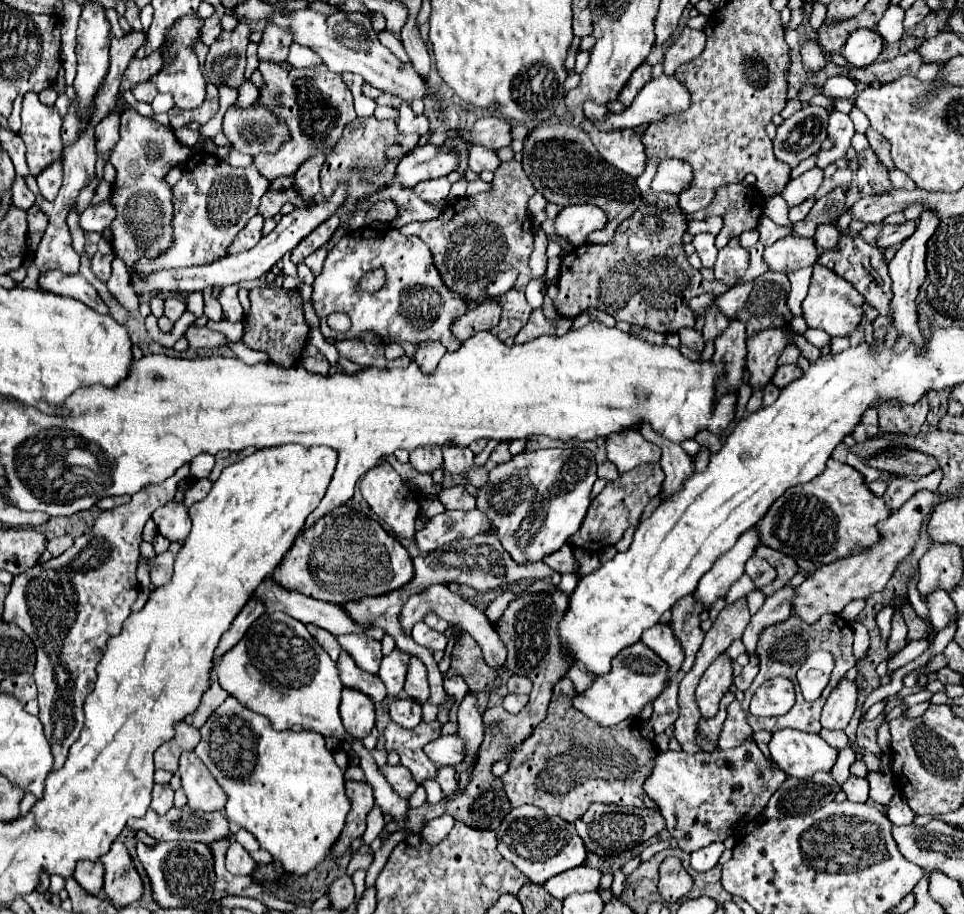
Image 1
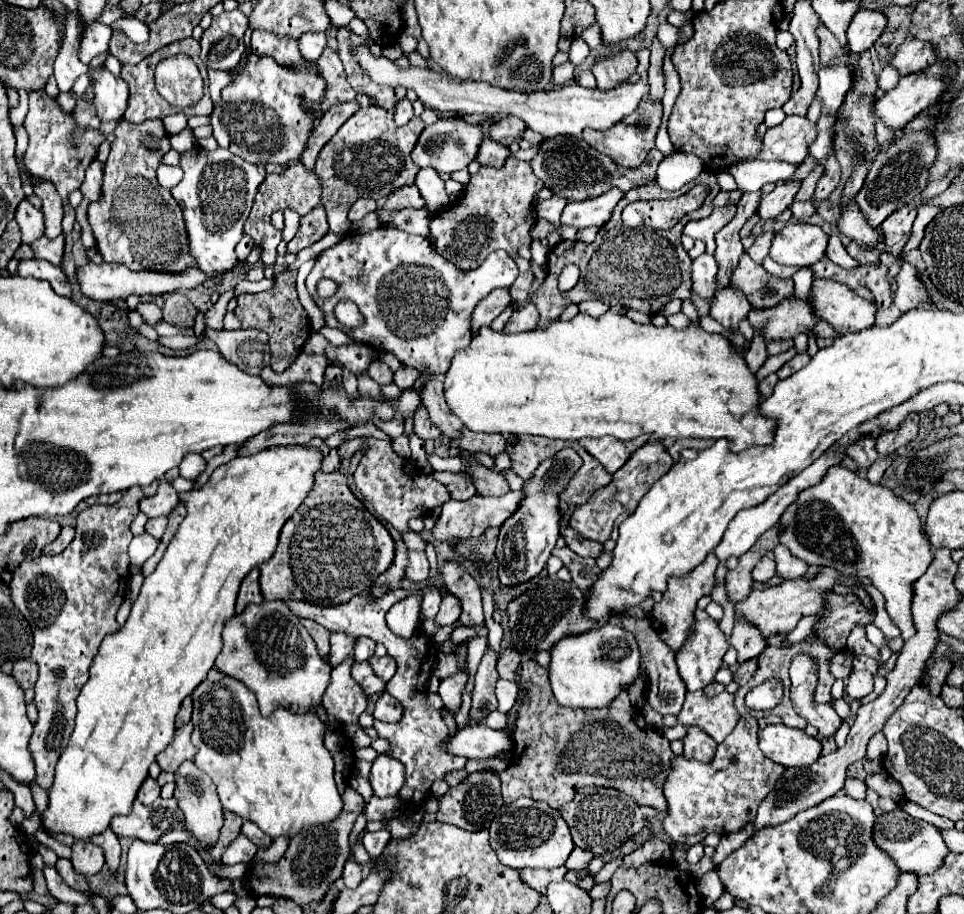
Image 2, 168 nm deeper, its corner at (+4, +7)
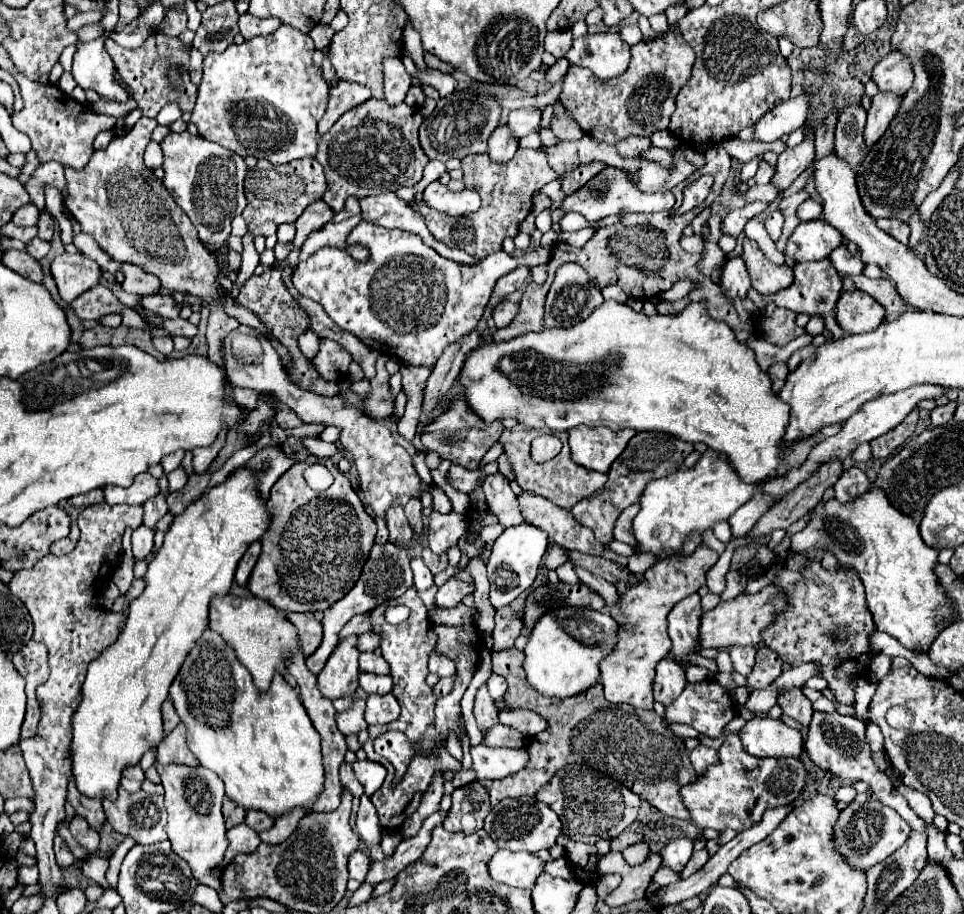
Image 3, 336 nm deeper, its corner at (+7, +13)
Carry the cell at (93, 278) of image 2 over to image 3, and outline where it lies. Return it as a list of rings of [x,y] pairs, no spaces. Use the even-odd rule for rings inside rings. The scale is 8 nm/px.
[[[61,254],[51,260],[51,276],[57,284],[59,296],[65,302],[75,300],[85,290],[99,284],[101,268],[83,254]]]

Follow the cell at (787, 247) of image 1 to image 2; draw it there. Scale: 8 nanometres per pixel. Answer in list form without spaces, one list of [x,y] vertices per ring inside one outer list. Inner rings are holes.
[[[808,222],[786,224],[774,234],[770,258],[786,266],[812,266],[824,256],[828,234]]]

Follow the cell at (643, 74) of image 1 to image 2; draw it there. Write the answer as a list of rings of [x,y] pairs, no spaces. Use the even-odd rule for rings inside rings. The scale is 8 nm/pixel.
[[[624,50],[620,54],[614,54],[606,60],[596,62],[592,72],[598,80],[598,90],[606,92],[610,88],[620,86],[622,82],[626,82],[636,72],[636,66],[638,66],[636,54],[632,54],[630,50]]]

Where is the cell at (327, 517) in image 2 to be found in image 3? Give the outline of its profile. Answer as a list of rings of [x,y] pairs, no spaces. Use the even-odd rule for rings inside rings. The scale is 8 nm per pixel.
[[[309,456],[303,462],[295,462],[271,488],[267,500],[267,512],[271,514],[271,526],[261,538],[263,550],[261,556],[247,580],[247,588],[257,596],[265,598],[283,612],[325,612],[337,600],[341,600],[357,582],[363,564],[367,562],[369,550],[375,544],[377,526],[373,518],[365,512],[359,496],[351,488],[351,482],[329,458]],[[311,464],[325,464],[327,470],[335,476],[335,482],[325,492],[311,490],[303,480],[303,470]]]

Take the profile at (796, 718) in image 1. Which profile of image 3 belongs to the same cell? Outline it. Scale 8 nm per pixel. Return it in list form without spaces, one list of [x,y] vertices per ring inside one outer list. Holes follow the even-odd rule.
[[[799,688],[795,690],[787,690],[779,696],[779,702],[777,702],[783,712],[791,718],[795,718],[799,724],[803,726],[809,726],[811,722],[811,716],[813,716],[813,708],[811,708],[811,702],[803,696],[803,692]]]

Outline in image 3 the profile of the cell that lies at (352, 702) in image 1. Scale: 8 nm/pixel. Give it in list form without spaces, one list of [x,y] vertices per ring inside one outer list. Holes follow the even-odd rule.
[[[349,636],[345,640],[339,640],[337,648],[329,656],[323,672],[317,676],[319,690],[325,698],[341,698],[341,696],[353,696],[359,676],[357,666],[359,650],[357,650],[357,636]]]

